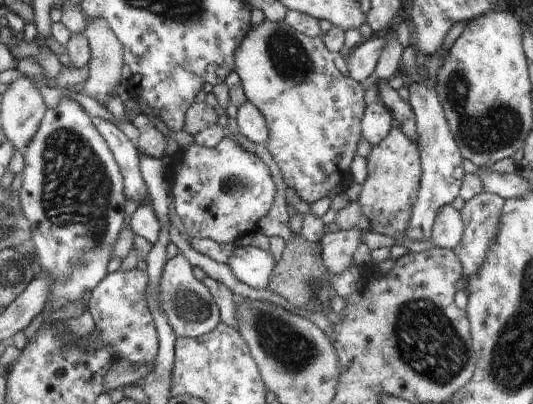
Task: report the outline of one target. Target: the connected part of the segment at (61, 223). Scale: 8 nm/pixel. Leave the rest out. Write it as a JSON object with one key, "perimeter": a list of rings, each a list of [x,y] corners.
{"perimeter":[[[61,99],[56,106],[56,109],[47,109],[45,116],[40,124],[39,130],[36,132],[32,141],[22,151],[24,156],[25,166],[22,170],[22,177],[24,177],[21,189],[16,193],[16,198],[20,202],[21,210],[26,216],[26,219],[32,226],[31,241],[34,242],[35,255],[38,257],[42,272],[48,272],[53,279],[52,289],[50,291],[49,299],[46,301],[50,303],[54,301],[53,307],[56,309],[63,309],[70,301],[82,301],[82,297],[86,291],[92,291],[100,281],[107,276],[106,267],[111,260],[111,249],[113,243],[117,240],[120,230],[124,223],[124,206],[126,205],[127,195],[124,193],[123,175],[120,173],[119,165],[116,163],[112,152],[100,132],[92,125],[89,115],[80,107],[79,103],[72,99]]]}

